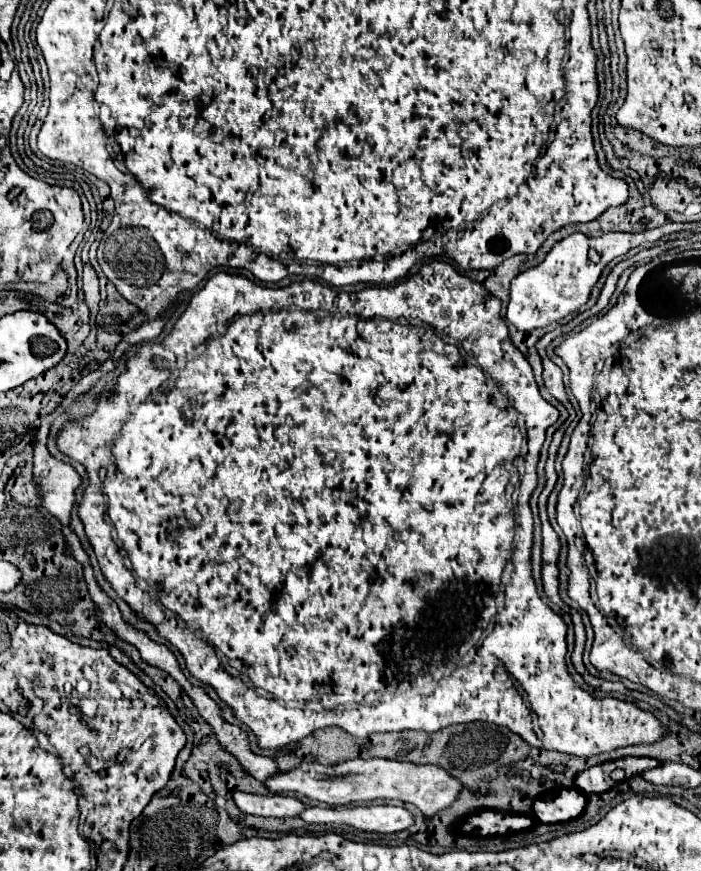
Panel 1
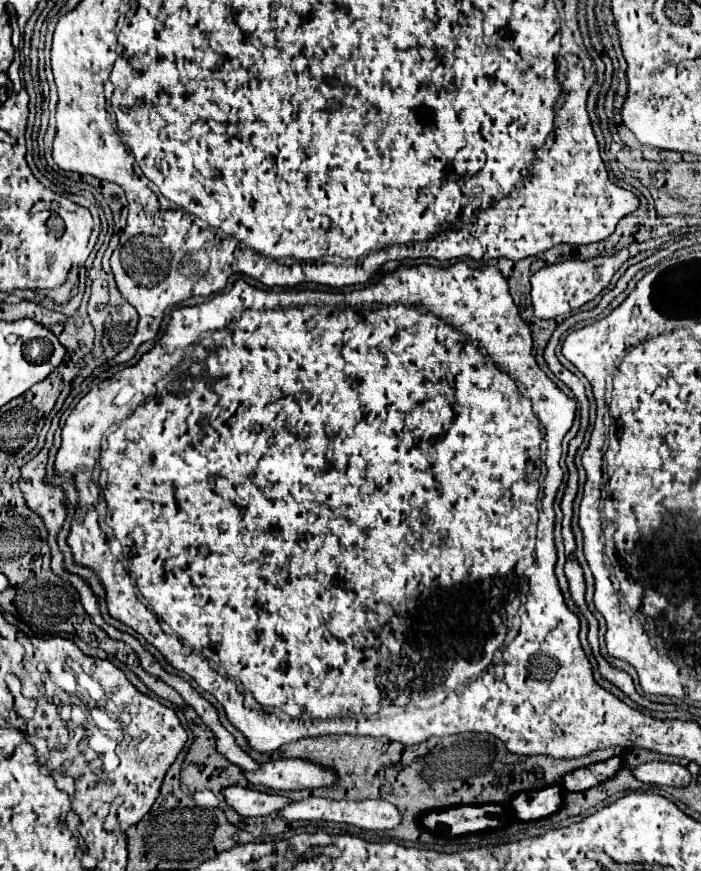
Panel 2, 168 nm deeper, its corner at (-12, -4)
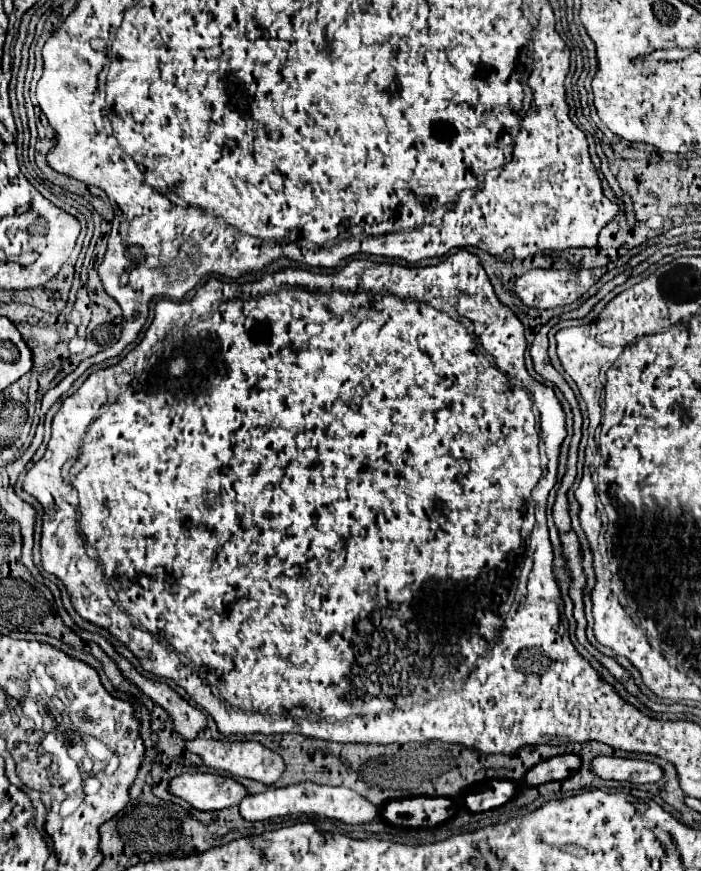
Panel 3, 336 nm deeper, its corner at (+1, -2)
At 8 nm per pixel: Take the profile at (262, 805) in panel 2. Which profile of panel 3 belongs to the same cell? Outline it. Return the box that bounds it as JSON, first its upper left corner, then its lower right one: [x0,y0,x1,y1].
[169,773,249,811]

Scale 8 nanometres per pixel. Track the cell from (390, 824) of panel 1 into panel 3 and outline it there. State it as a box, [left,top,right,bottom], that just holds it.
[239,781,379,825]

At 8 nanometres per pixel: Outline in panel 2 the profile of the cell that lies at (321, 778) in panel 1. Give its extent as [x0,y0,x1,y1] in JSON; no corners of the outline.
[242,759,336,791]

